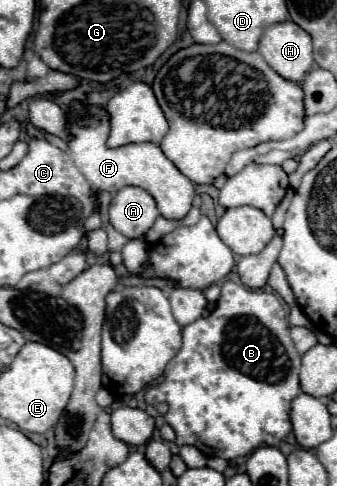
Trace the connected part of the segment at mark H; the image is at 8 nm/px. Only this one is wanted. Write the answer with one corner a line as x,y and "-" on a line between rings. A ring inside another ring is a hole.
292,20
270,24
260,38
258,52
290,82
300,82
314,64
312,38

